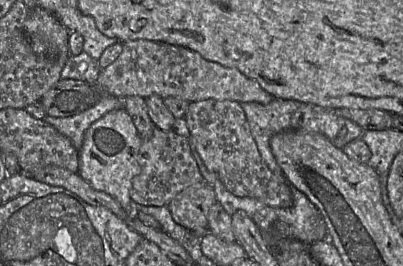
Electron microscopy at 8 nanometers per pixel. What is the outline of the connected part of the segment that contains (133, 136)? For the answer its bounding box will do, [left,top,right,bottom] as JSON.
[78,109,142,218]

